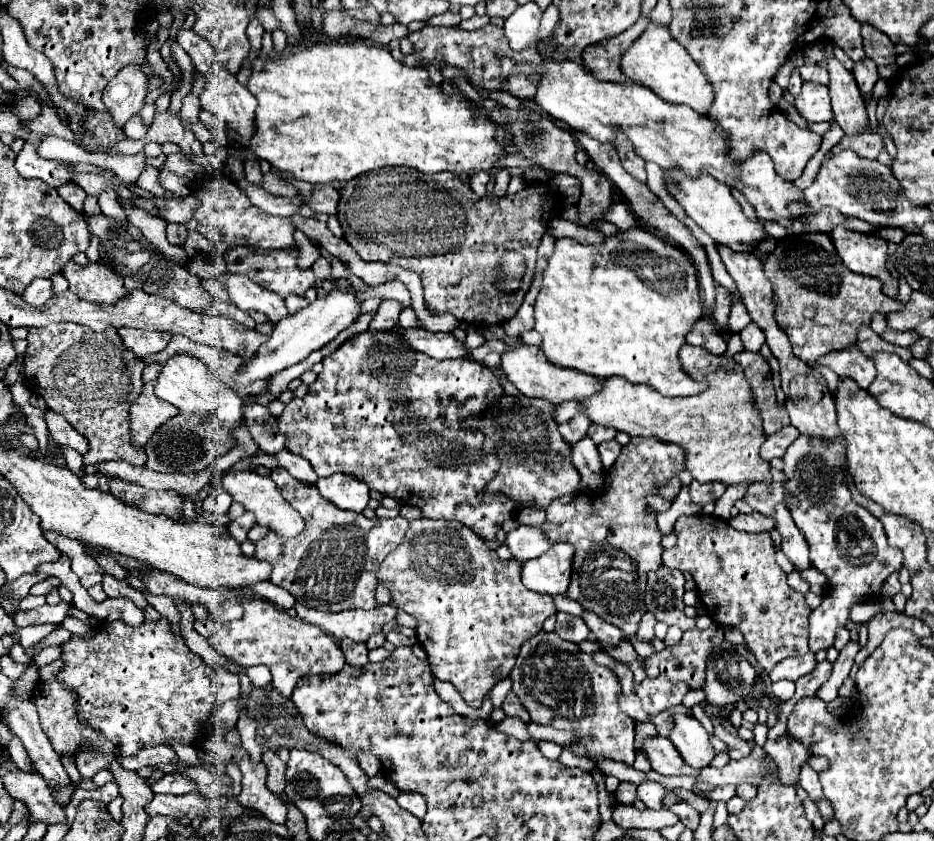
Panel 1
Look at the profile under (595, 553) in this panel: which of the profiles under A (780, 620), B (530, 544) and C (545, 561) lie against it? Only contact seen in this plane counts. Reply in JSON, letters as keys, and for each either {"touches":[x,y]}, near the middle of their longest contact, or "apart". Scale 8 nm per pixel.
{"A":{"touches":[661,558]},"B":{"touches":[546,534]},"C":{"touches":[572,560]}}

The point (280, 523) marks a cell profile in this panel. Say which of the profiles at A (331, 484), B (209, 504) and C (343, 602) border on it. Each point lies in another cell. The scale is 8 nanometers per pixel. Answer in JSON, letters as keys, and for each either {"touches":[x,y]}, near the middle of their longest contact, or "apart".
{"A":"apart","B":{"touches":[227,490]},"C":{"touches":[291,506]}}

